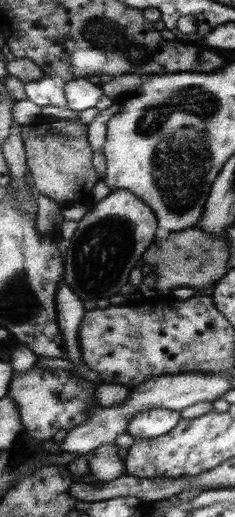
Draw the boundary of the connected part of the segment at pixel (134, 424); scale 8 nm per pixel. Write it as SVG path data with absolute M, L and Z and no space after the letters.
M155 407L141 409L129 419L126 432L135 441L163 436L175 428L181 418L180 411L176 410Z

